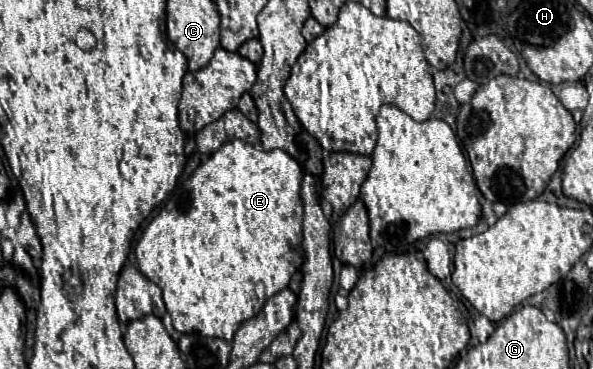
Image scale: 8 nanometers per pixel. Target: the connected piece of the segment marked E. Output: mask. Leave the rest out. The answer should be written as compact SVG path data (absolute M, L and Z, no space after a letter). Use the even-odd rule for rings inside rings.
M232 139L172 191L138 241L136 261L142 275L162 289L166 309L178 333L194 331L202 337L232 341L240 323L254 319L268 297L288 287L296 271L296 263L290 257L304 259L302 177L302 167L286 151L262 151L240 139Z

